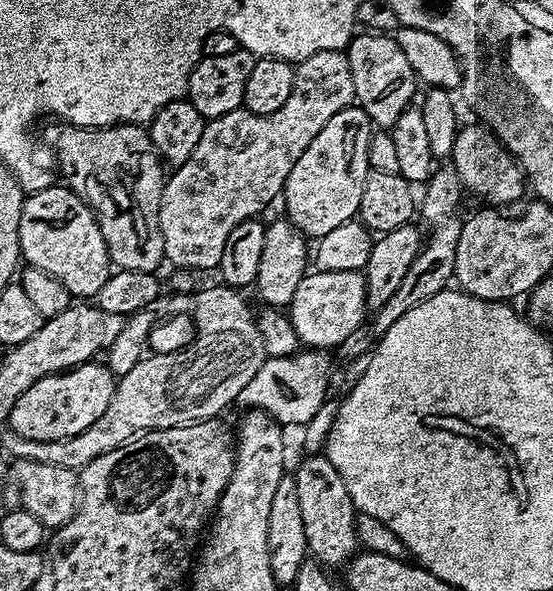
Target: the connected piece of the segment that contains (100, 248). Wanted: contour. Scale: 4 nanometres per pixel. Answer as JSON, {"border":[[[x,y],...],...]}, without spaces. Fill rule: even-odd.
{"border":[[[54,185],[24,196],[19,213],[21,258],[28,266],[38,267],[68,289],[70,296],[95,297],[109,280],[109,250],[93,211],[65,185]]]}

